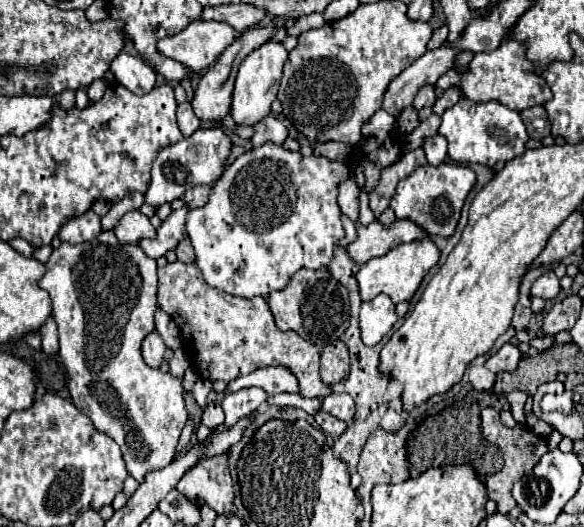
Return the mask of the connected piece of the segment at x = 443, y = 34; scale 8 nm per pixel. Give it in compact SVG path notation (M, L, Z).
M447 24L445 26L441 26L441 28L437 28L435 30L435 34L433 34L433 38L429 40L429 44L427 44L427 48L429 50L433 50L433 48L439 48L445 40L447 40L447 34L449 34L449 28L447 28Z

